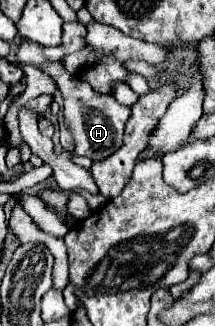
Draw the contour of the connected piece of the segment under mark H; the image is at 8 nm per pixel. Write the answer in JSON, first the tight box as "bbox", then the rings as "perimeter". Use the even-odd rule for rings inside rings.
{"bbox":[17,42,131,162],"perimeter":[[[23,42],[19,46],[17,52],[21,62],[33,64],[37,68],[41,68],[45,74],[53,76],[53,80],[57,82],[59,92],[63,94],[63,110],[65,110],[65,124],[75,140],[75,154],[77,156],[87,156],[93,162],[109,158],[111,154],[115,154],[115,150],[119,150],[119,146],[123,146],[123,134],[125,134],[125,124],[131,116],[131,110],[127,106],[121,106],[113,96],[101,96],[95,94],[91,90],[91,86],[87,86],[87,82],[77,80],[73,74],[69,74],[63,64],[59,62],[47,62],[43,58],[43,46],[31,44],[31,42]]]}

